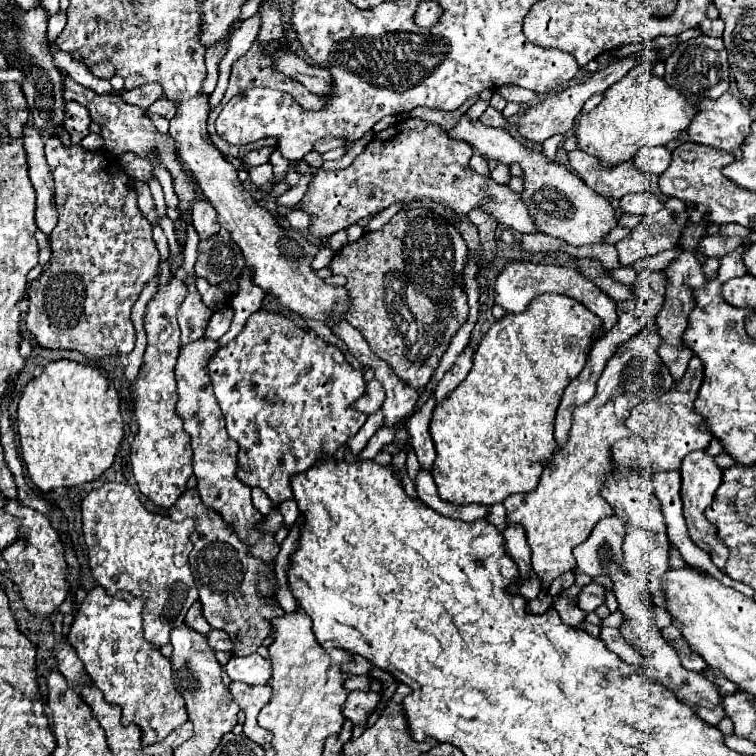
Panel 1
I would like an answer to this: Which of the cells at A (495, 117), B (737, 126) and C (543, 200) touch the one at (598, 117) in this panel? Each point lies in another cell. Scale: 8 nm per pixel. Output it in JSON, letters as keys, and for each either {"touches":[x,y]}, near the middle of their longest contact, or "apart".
{"A":"apart","B":{"touches":[692,117]},"C":"apart"}

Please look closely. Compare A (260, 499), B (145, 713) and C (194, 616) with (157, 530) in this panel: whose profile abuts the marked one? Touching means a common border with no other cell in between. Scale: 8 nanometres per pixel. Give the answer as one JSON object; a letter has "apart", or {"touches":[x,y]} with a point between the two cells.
{"A":"apart","B":{"touches":[141,611]},"C":{"touches":[188,608]}}

